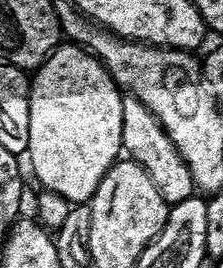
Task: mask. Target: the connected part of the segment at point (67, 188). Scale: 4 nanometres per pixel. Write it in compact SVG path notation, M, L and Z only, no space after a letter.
M59 44L55 46L54 53L33 71L30 78L30 111L28 112L28 159L30 158L30 166L34 169L34 174L38 177L37 185L44 190L51 190L60 196L64 196L71 204L86 204L96 192L96 188L100 184L100 180L104 180L104 176L108 172L108 168L113 162L119 161L122 149L122 100L124 94L118 85L114 82L114 78L106 71L105 66L90 53L89 50L77 44Z

